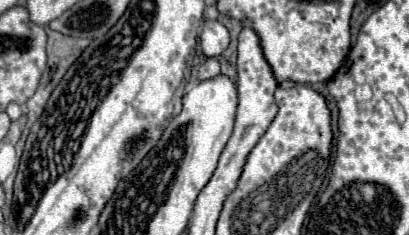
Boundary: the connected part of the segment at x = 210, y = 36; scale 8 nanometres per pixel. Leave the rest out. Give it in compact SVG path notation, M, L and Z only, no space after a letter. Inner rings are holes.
M206 20L202 24L200 42L202 42L202 52L208 58L218 58L224 54L224 50L230 44L230 32L218 20Z

